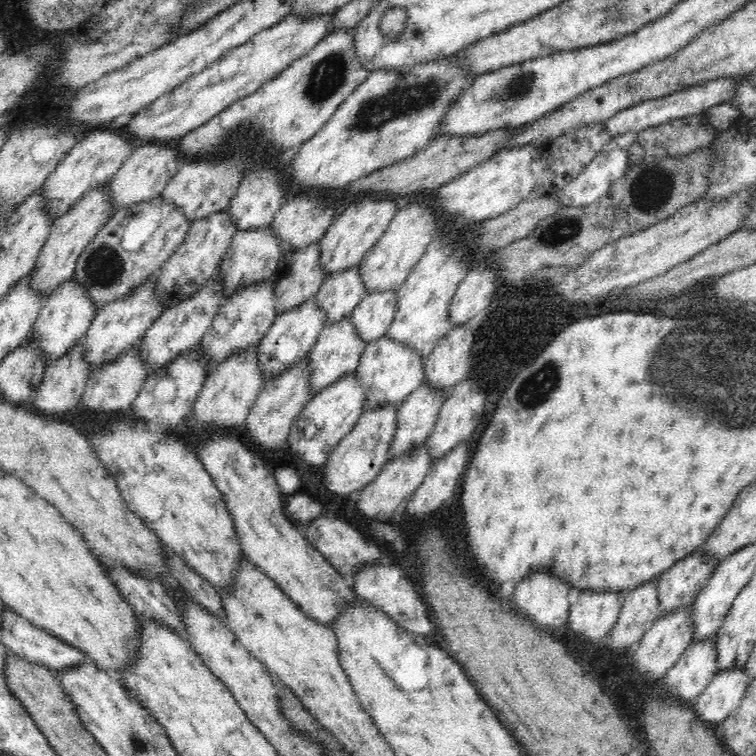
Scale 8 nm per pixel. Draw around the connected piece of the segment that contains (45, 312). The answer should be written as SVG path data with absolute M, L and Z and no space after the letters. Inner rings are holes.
M73 278L66 280L63 284L48 298L32 328L30 338L35 338L36 348L42 351L46 364L58 361L63 355L66 355L74 344L81 342L88 333L92 322L96 316L96 307L90 301L86 291L78 285Z

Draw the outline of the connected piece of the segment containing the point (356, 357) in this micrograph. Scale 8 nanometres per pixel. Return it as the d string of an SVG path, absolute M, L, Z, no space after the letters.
M347 317L337 324L326 323L314 345L310 352L310 364L308 364L311 396L318 394L322 388L334 384L342 376L356 372L367 343L358 336L356 327L352 325L352 318Z

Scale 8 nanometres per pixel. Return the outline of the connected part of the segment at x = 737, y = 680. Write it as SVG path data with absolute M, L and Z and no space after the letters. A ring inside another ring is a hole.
M744 666L736 670L720 670L692 704L700 720L719 729L740 706L750 678Z

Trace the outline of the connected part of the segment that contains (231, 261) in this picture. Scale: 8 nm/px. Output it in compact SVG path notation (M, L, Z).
M271 227L236 231L219 266L224 297L228 299L235 290L250 287L252 284L261 284L260 281L270 280L271 277L275 278L282 256L280 243Z

